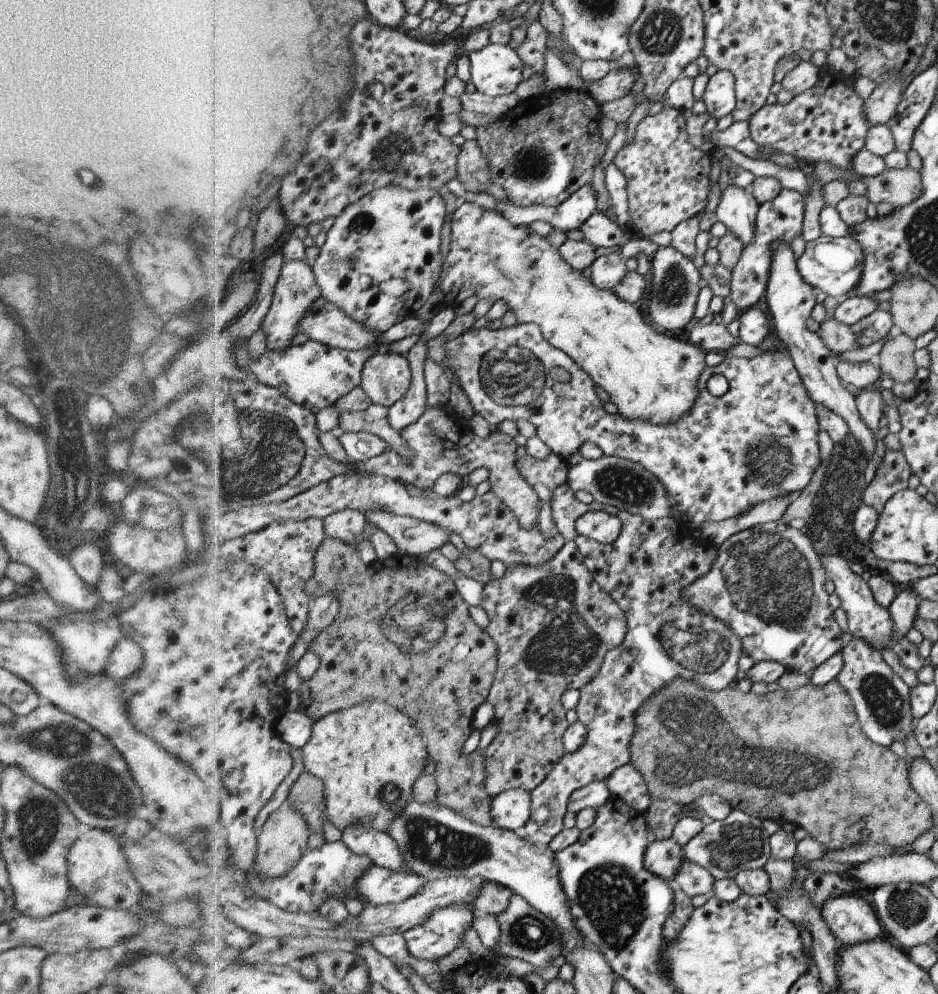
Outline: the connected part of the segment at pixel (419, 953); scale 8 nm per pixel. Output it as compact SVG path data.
M456 902L436 910L426 924L418 924L402 935L416 958L438 962L458 948L464 932L474 928L474 919L472 905Z

